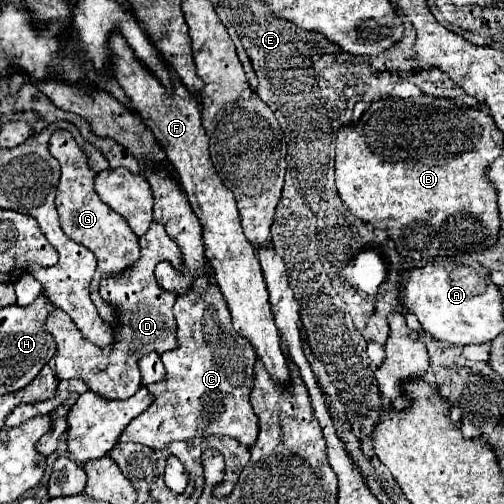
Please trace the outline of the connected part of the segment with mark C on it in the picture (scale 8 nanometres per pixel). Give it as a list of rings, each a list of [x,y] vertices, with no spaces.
[[[195,278],[195,290],[185,296],[179,296],[175,306],[177,320],[177,348],[163,352],[161,360],[165,364],[167,376],[159,384],[149,384],[147,390],[153,394],[151,406],[139,414],[125,428],[121,440],[123,442],[139,442],[155,450],[163,450],[167,444],[175,440],[189,440],[199,436],[229,436],[251,448],[257,442],[257,416],[249,404],[249,394],[255,380],[255,350],[243,336],[233,332],[231,316],[227,312],[227,302],[223,300],[219,286],[211,282],[211,278]]]

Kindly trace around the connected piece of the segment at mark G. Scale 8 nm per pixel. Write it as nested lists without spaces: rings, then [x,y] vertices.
[[[55,130],[51,140],[49,140],[49,152],[59,160],[61,164],[61,182],[57,186],[57,210],[59,210],[59,220],[61,220],[61,228],[63,232],[79,242],[81,246],[89,248],[95,258],[97,258],[97,270],[93,276],[93,304],[99,312],[99,316],[103,318],[105,324],[111,326],[111,330],[119,328],[119,310],[109,304],[107,300],[101,298],[99,294],[99,284],[103,278],[107,276],[119,276],[123,274],[131,264],[135,264],[141,256],[139,244],[137,244],[137,236],[135,232],[129,228],[127,220],[113,212],[95,192],[93,184],[95,184],[95,170],[89,166],[89,158],[87,154],[79,148],[79,144],[75,142],[75,138],[71,136],[69,130]]]

